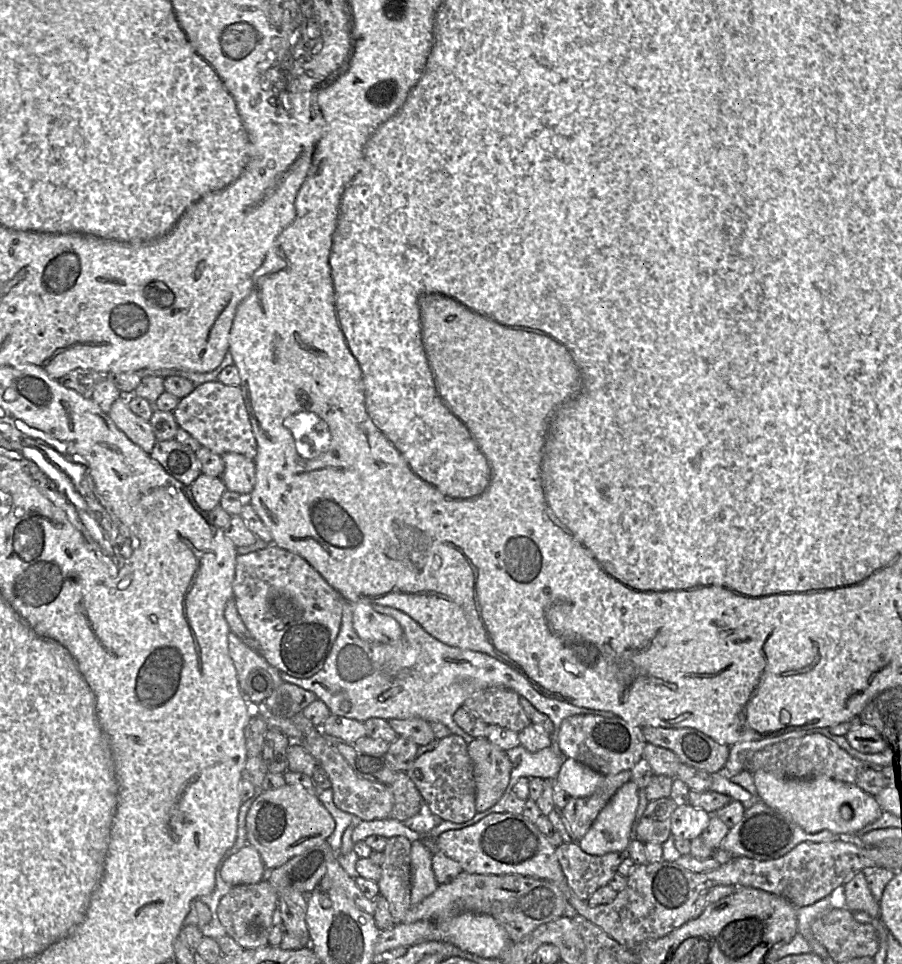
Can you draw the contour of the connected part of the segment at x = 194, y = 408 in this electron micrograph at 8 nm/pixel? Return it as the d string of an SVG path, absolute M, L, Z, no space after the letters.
M218 380L199 384L189 395L179 400L173 415L178 427L212 452L220 456L237 453L255 459L257 443L240 386L225 385Z

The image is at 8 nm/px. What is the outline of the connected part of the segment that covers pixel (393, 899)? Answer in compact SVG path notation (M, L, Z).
M404 836L388 838L383 850L379 894L389 904L395 924L401 923L411 905L411 845Z

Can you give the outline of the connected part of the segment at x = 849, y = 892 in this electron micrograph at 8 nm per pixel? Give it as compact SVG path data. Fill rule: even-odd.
M863 872L852 876L845 884L845 907L853 913L865 912L872 918L880 916L879 903L875 900Z

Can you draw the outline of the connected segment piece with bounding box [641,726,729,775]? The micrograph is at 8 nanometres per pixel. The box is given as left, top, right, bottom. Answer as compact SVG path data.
M645 726L641 730L647 744L667 749L673 752L683 764L711 775L722 772L729 757L729 746L720 745L707 735L693 728L672 729Z

